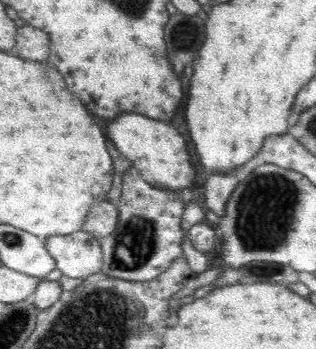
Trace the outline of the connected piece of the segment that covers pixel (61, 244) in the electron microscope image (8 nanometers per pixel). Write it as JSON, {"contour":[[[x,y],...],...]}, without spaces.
{"contour":[[[82,230],[65,236],[47,237],[45,247],[65,277],[85,279],[101,272],[103,252],[99,239]]]}

